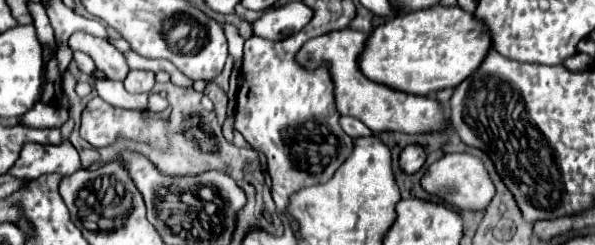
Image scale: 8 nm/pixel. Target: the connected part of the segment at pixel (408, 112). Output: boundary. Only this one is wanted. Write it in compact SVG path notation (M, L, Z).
M341 29L341 31L331 31L321 37L309 39L295 55L297 63L303 69L315 71L321 65L325 65L331 73L333 85L335 85L335 101L337 101L337 111L341 115L351 115L363 121L373 133L383 133L383 131L397 131L397 133L439 133L445 129L445 109L439 101L431 97L421 97L413 93L401 93L397 89L389 89L387 85L375 83L367 79L359 65L357 59L365 49L367 33L353 31L353 29Z

